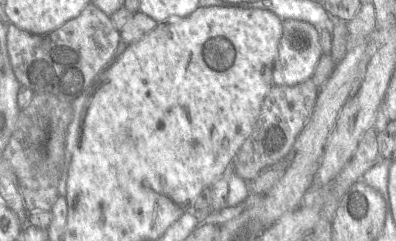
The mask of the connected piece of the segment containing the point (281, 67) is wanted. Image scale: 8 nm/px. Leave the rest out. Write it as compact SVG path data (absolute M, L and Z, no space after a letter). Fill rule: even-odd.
M283 20L283 34L273 69L273 84L295 86L311 79L322 55L316 26L301 20Z

